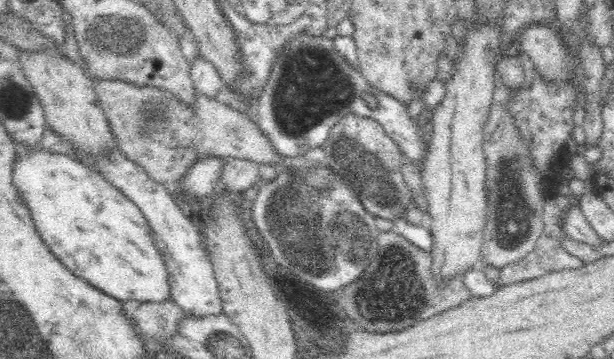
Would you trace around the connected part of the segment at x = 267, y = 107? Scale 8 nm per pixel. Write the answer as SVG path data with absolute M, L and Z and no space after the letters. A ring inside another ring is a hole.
M297 34L294 38L286 41L275 56L269 79L267 79L267 83L258 97L258 119L256 122L263 133L271 138L271 142L279 154L298 162L306 151L322 146L327 141L335 123L349 114L372 118L381 124L385 134L393 139L385 127L391 127L391 123L401 121L399 105L402 103L397 101L395 97L387 95L383 91L376 91L369 86L360 70L349 64L343 54L335 47L334 40L323 35ZM367 95L376 97L378 108L373 109L367 103Z

